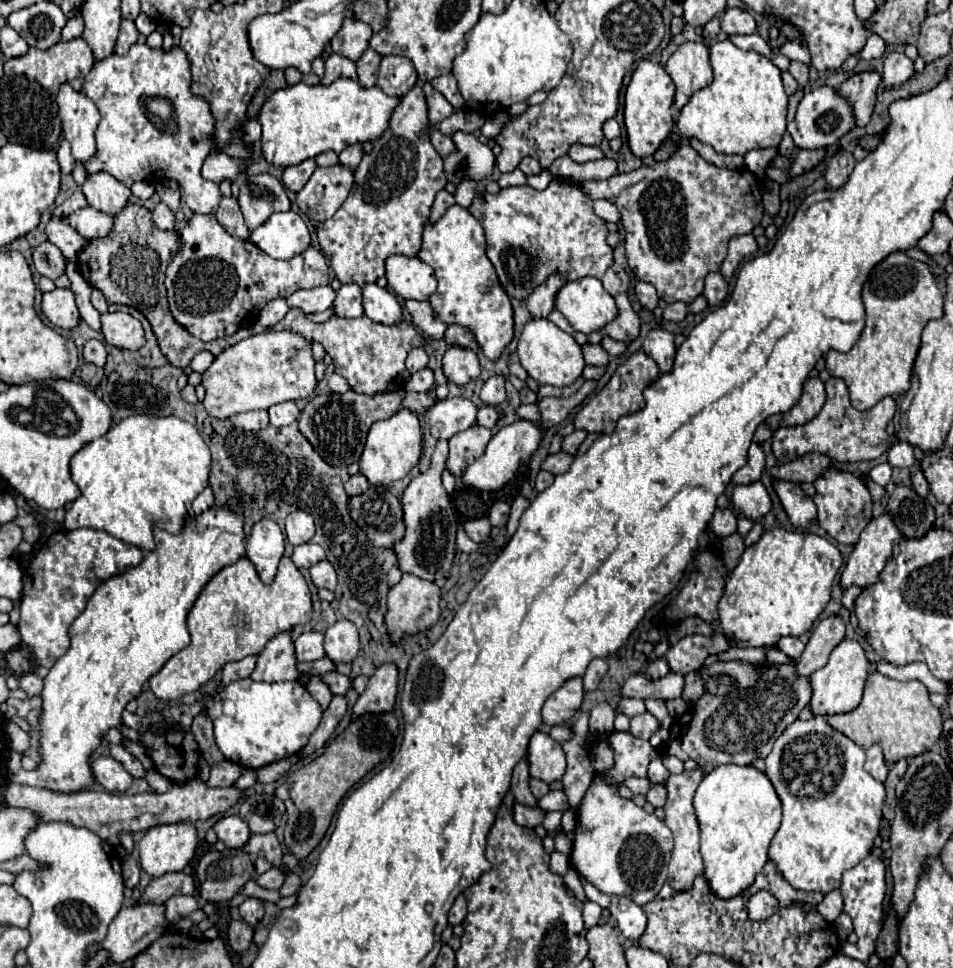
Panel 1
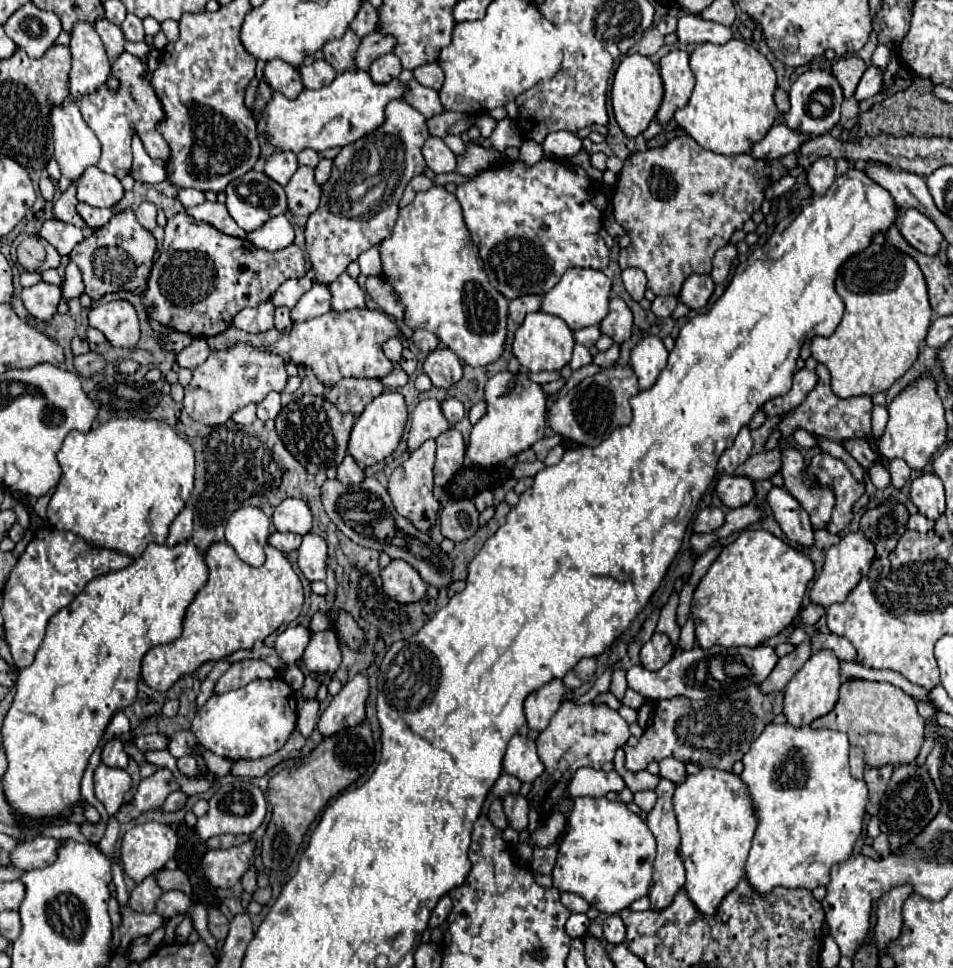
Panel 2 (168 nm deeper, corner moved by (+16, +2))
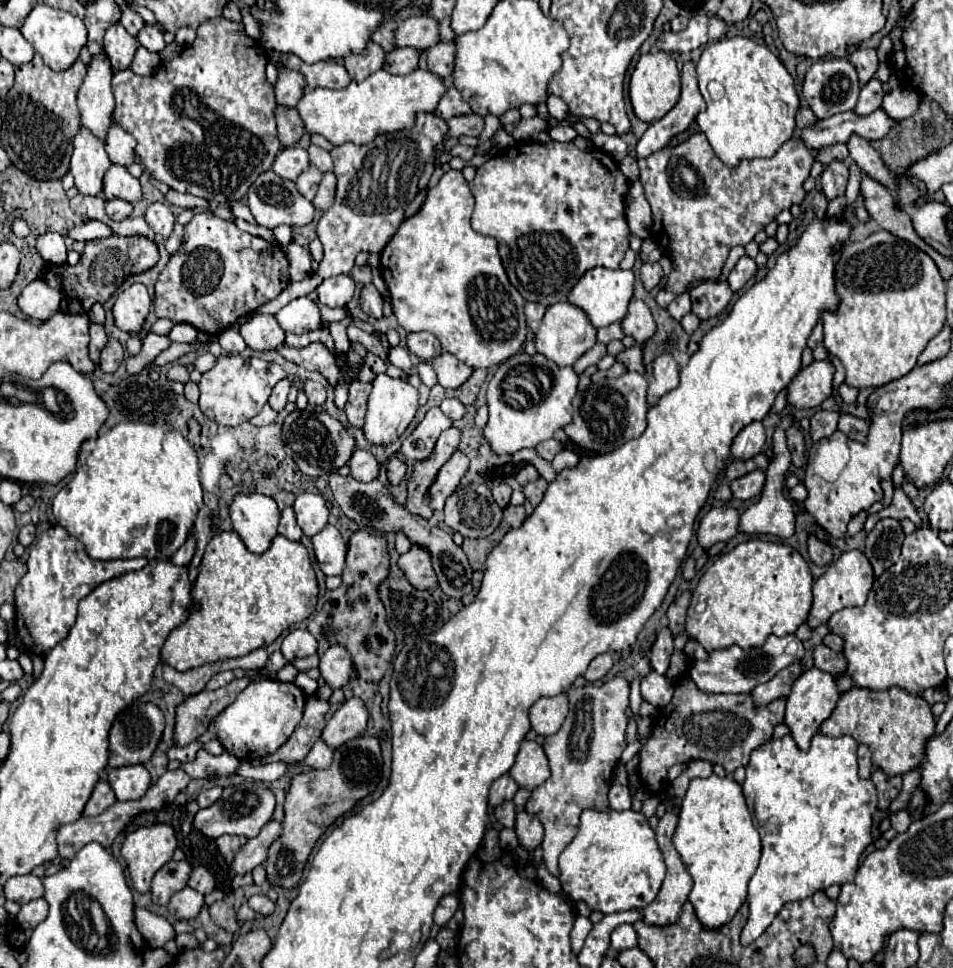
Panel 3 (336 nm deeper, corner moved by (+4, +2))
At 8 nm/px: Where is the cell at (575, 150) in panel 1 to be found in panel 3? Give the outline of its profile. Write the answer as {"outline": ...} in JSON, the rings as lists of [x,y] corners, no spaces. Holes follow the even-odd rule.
{"outline":[[[556,125],[556,127],[552,127],[550,129],[550,137],[554,139],[554,141],[572,141],[574,137],[576,137],[578,133],[572,129],[572,127],[568,127],[568,125]]]}

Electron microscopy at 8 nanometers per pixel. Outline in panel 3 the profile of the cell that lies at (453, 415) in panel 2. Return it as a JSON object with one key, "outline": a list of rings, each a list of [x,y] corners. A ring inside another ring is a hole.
{"outline":[[[444,399],[442,403],[440,403],[440,409],[442,409],[442,413],[446,415],[446,417],[450,417],[452,421],[456,421],[456,419],[460,419],[462,415],[464,415],[464,405],[458,401],[458,399]]]}

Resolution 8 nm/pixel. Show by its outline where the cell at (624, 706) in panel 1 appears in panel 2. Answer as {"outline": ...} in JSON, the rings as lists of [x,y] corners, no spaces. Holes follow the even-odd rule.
{"outline":[[[628,689],[626,691],[626,695],[624,695],[624,699],[622,699],[622,705],[626,705],[626,707],[630,707],[630,709],[638,709],[642,703],[646,703],[648,699],[644,699],[642,695],[638,695],[636,691],[632,691],[632,689]]]}

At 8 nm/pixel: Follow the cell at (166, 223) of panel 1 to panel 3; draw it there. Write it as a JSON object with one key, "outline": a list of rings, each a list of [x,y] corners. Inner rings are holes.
{"outline":[[[152,203],[146,209],[146,223],[154,233],[168,239],[168,235],[172,233],[172,227],[174,227],[174,215],[166,203]]]}

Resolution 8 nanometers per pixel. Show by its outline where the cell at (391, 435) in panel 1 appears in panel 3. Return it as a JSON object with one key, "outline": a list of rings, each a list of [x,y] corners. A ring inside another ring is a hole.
{"outline":[[[386,373],[376,375],[372,379],[372,391],[368,397],[368,411],[366,411],[366,423],[364,423],[366,439],[374,445],[386,445],[396,441],[414,419],[416,409],[418,409],[418,391],[408,381],[388,377]]]}

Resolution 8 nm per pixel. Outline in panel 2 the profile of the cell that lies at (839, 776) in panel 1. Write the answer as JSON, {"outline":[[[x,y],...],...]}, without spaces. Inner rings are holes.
{"outline":[[[770,723],[742,757],[744,771],[740,777],[748,785],[758,811],[758,829],[746,863],[746,877],[758,893],[766,895],[778,885],[804,889],[826,887],[830,883],[830,867],[852,855],[852,847],[862,833],[868,789],[864,781],[850,775],[848,749],[848,737],[840,731]]]}

